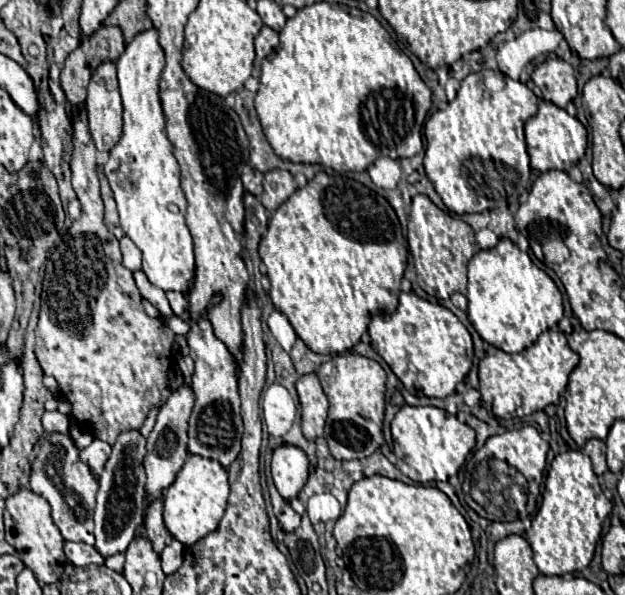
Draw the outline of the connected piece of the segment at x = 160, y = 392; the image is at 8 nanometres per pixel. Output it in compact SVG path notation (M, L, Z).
M78 104L78 112L74 114L74 150L70 158L72 168L72 186L82 204L82 218L72 222L68 232L62 236L62 242L56 246L52 254L54 262L54 278L44 280L42 288L42 308L40 320L36 328L36 358L46 376L54 376L60 384L62 394L72 404L72 416L78 420L86 432L94 438L100 438L108 444L114 444L116 436L124 430L138 430L152 406L162 406L170 396L166 388L168 372L176 362L172 344L174 332L168 330L158 318L150 318L142 304L140 292L134 284L132 272L122 266L122 254L118 248L118 240L106 228L100 200L100 184L96 174L96 146L90 138L86 106Z

